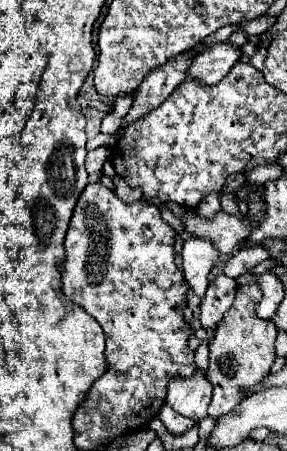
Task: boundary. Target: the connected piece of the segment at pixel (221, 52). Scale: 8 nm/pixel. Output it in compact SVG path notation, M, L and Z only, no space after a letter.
M227 42L211 46L193 58L191 68L187 70L187 78L197 80L203 86L213 86L227 76L227 72L239 60L239 56L241 50Z

